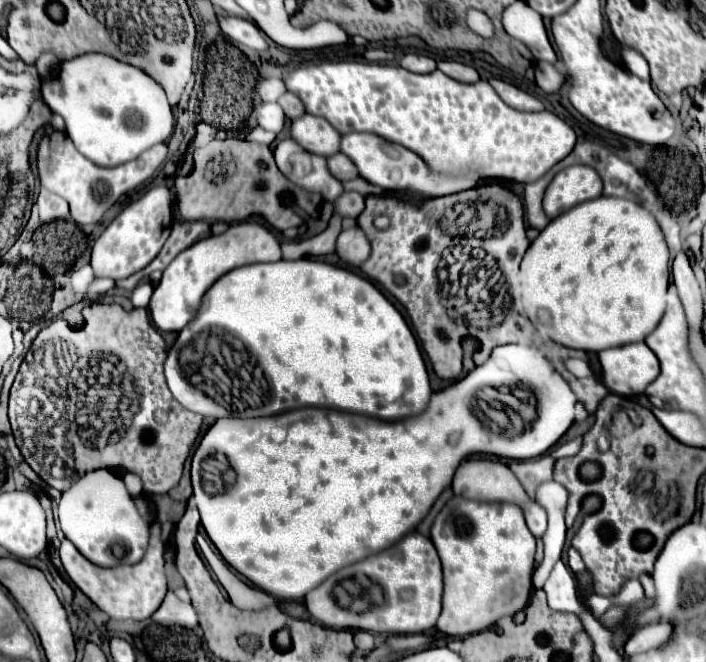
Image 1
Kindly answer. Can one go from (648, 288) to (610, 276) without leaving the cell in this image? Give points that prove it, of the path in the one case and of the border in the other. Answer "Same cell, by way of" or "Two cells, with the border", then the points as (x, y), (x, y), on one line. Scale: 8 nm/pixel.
Same cell, by way of (627, 286)

